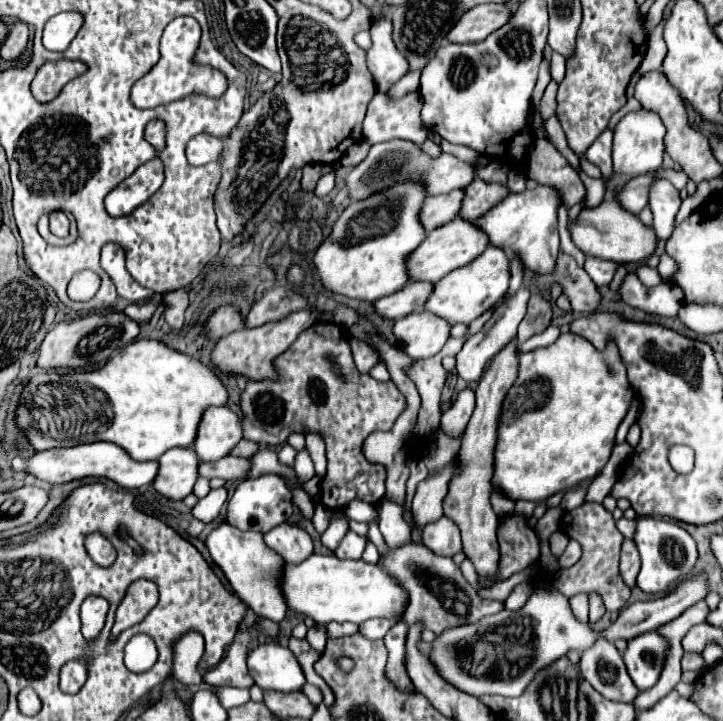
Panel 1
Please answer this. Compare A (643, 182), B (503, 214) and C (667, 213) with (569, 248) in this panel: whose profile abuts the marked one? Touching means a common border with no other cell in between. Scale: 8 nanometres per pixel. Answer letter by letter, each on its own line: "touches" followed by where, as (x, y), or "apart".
A: apart
B: touches (557, 227)
C: apart

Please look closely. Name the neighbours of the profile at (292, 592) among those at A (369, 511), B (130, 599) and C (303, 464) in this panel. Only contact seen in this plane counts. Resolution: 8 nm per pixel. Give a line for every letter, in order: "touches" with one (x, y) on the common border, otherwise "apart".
A: apart
B: apart
C: apart

